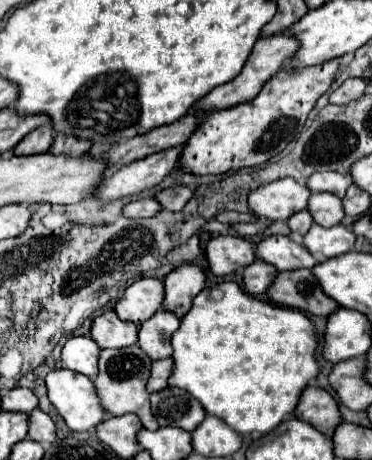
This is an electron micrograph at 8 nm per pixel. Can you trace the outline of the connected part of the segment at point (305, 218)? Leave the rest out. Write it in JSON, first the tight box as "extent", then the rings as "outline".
{"extent":[287,210,313,236],"outline":[[[301,210],[301,212],[295,212],[295,214],[287,220],[287,224],[289,224],[289,228],[291,228],[293,232],[299,232],[299,234],[303,236],[303,234],[307,234],[307,230],[311,228],[313,218],[311,218],[311,214],[309,214],[307,210]]]}

